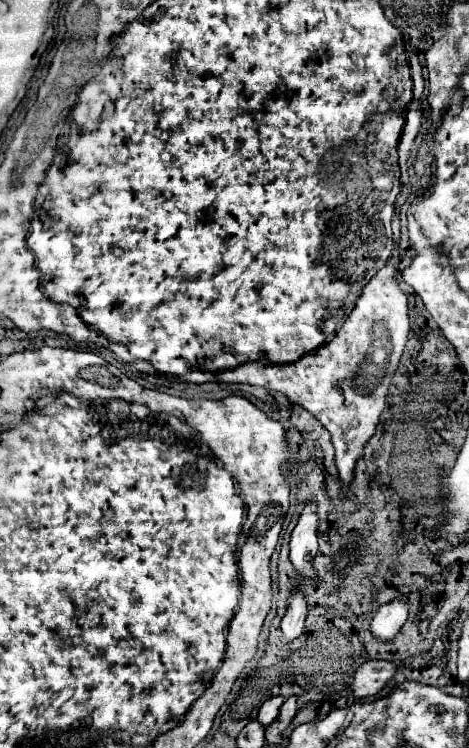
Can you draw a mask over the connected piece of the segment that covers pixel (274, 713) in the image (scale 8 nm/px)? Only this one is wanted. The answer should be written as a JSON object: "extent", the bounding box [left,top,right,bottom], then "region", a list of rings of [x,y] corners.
{"extent":[258,696,284,728],"region":[[[276,696],[276,698],[270,698],[270,700],[266,700],[264,704],[262,704],[262,708],[260,708],[260,712],[258,712],[258,722],[266,728],[266,726],[270,726],[276,718],[278,718],[278,714],[280,714],[280,706],[284,704],[284,698],[282,696]]]}

